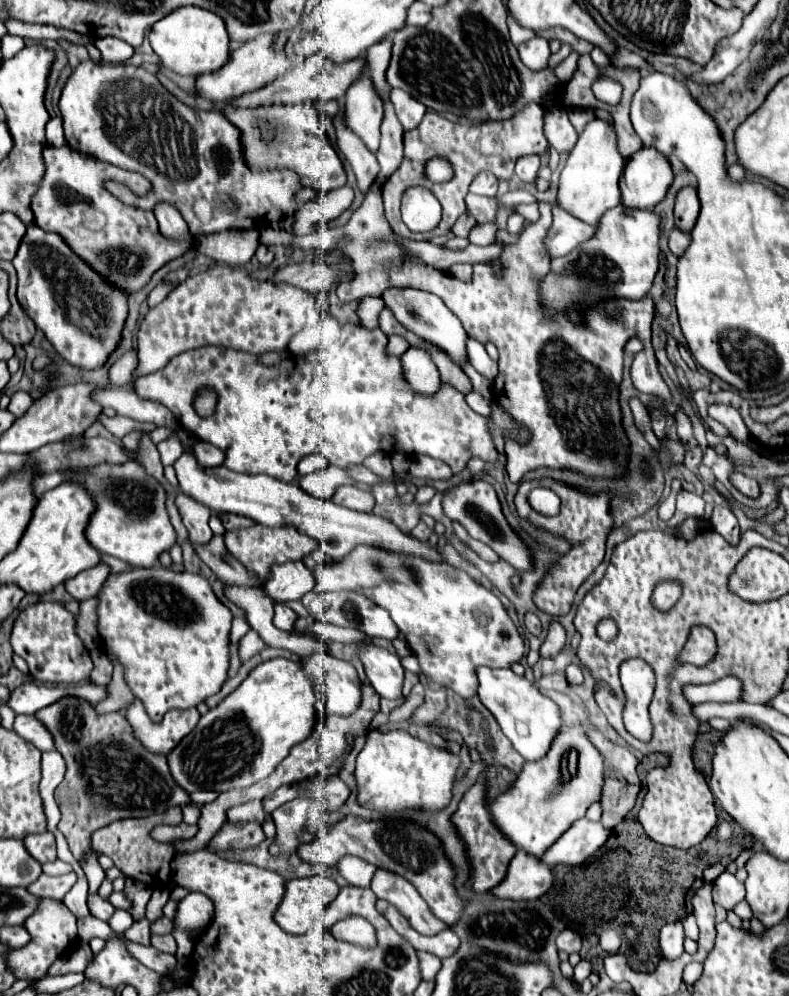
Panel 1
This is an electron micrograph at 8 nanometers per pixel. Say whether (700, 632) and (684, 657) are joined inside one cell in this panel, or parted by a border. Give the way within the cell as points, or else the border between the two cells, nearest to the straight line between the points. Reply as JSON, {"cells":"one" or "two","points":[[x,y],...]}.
{"cells":"one","points":[[695,648]]}

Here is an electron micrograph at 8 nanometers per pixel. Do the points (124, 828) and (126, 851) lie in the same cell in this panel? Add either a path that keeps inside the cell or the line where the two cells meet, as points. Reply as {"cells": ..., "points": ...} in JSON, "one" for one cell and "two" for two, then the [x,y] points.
{"cells":"one","points":[[125,841]]}

